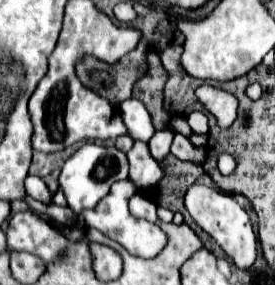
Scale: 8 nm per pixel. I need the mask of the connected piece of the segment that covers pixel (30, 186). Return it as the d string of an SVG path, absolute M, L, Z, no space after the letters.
M29 175L27 181L25 181L25 187L27 187L29 197L33 197L33 199L45 203L45 205L51 205L53 203L51 201L51 193L49 193L49 189L47 189L47 185L45 185L45 181L41 177Z

